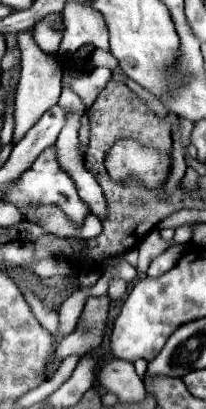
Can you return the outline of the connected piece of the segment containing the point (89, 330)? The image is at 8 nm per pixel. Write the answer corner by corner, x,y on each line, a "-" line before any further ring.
106,295
87,298
76,331
70,333
68,337
64,337
60,341
60,345
56,345
56,359
58,361
62,361
68,355
74,355
74,353
86,355
101,344
105,334
108,303
110,303
110,297
106,297

